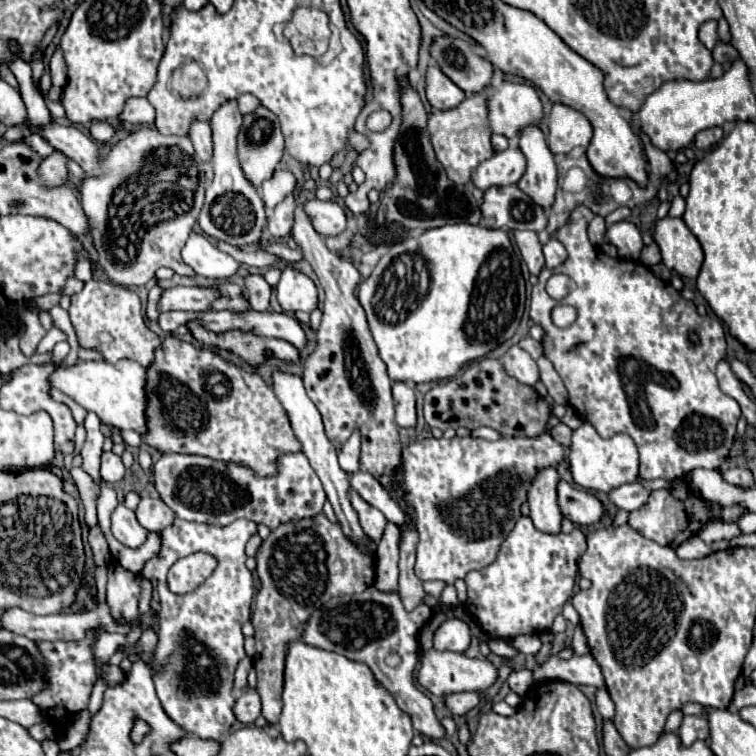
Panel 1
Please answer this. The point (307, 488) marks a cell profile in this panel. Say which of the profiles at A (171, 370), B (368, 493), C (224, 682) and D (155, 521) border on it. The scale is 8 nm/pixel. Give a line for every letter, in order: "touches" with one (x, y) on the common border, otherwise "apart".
A: touches (234, 461)
B: apart
C: touches (216, 525)
D: touches (166, 504)

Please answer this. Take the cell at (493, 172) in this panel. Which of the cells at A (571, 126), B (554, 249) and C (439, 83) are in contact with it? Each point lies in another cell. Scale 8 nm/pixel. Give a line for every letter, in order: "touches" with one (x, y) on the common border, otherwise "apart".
A: apart
B: apart
C: apart

